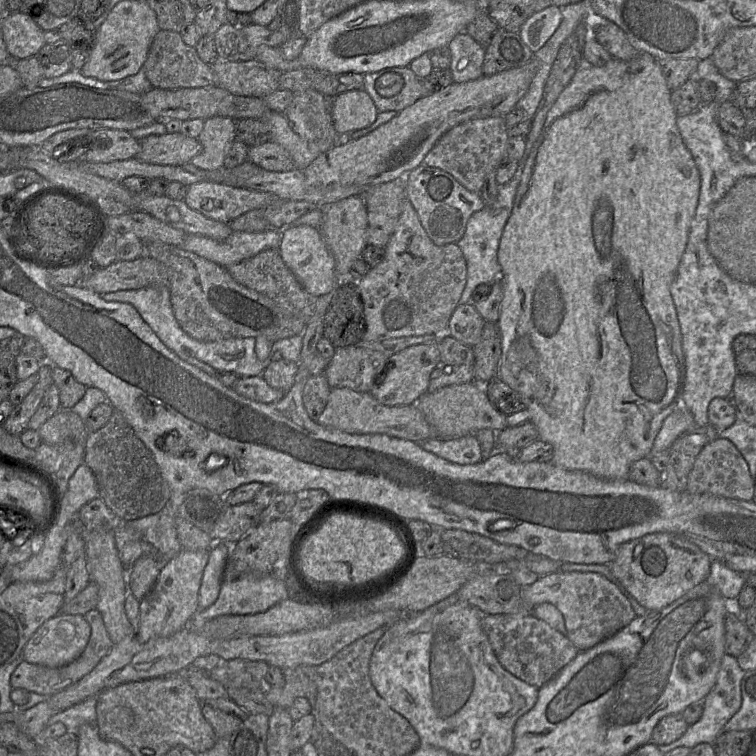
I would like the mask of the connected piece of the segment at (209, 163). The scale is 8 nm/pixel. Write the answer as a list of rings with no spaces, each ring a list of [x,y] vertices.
[[[224,116],[205,119],[198,140],[202,151],[190,163],[201,170],[213,171],[221,168],[233,142],[236,121]]]

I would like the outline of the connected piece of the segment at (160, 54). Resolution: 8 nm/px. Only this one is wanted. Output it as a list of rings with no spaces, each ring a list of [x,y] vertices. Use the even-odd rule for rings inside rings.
[[[159,29],[149,47],[143,67],[146,77],[154,88],[172,90],[215,86],[211,64],[207,64],[199,58],[195,47],[184,43],[180,32]]]

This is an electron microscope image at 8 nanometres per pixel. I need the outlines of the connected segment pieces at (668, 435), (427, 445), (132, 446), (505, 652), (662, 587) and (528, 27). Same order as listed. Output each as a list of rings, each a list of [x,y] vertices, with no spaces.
[[[684,406],[676,407],[673,412],[665,418],[659,433],[657,434],[653,447],[647,458],[650,460],[663,450],[669,450],[672,443],[682,434],[692,432],[697,428],[692,413]]]
[[[474,435],[451,439],[428,439],[419,442],[419,445],[438,457],[460,465],[476,464],[484,461],[480,443]]]
[[[116,410],[102,428],[88,434],[83,463],[91,469],[95,477],[97,498],[102,499],[120,521],[156,514],[163,510],[169,501],[168,485],[152,453]]]
[[[532,614],[482,615],[481,627],[500,664],[517,678],[537,688],[555,677],[580,652],[567,635]]]
[[[660,532],[647,534],[622,544],[610,568],[641,606],[650,611],[658,611],[706,581],[710,575],[712,560],[685,536]]]
[[[549,6],[531,15],[518,33],[529,49],[535,53],[550,39],[561,21],[561,8]]]

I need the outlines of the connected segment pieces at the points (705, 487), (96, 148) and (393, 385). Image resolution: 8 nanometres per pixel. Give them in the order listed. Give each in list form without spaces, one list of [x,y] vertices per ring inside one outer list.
[[[716,438],[709,441],[698,454],[688,476],[686,491],[753,501],[754,480],[746,460],[737,447],[728,439]]]
[[[99,129],[91,131],[91,146],[83,160],[94,163],[109,163],[135,158],[140,143],[129,131]]]
[[[419,344],[410,346],[389,357],[381,375],[376,378],[376,384],[370,394],[386,406],[417,405],[421,396],[428,389],[431,373],[440,360],[438,344]]]

